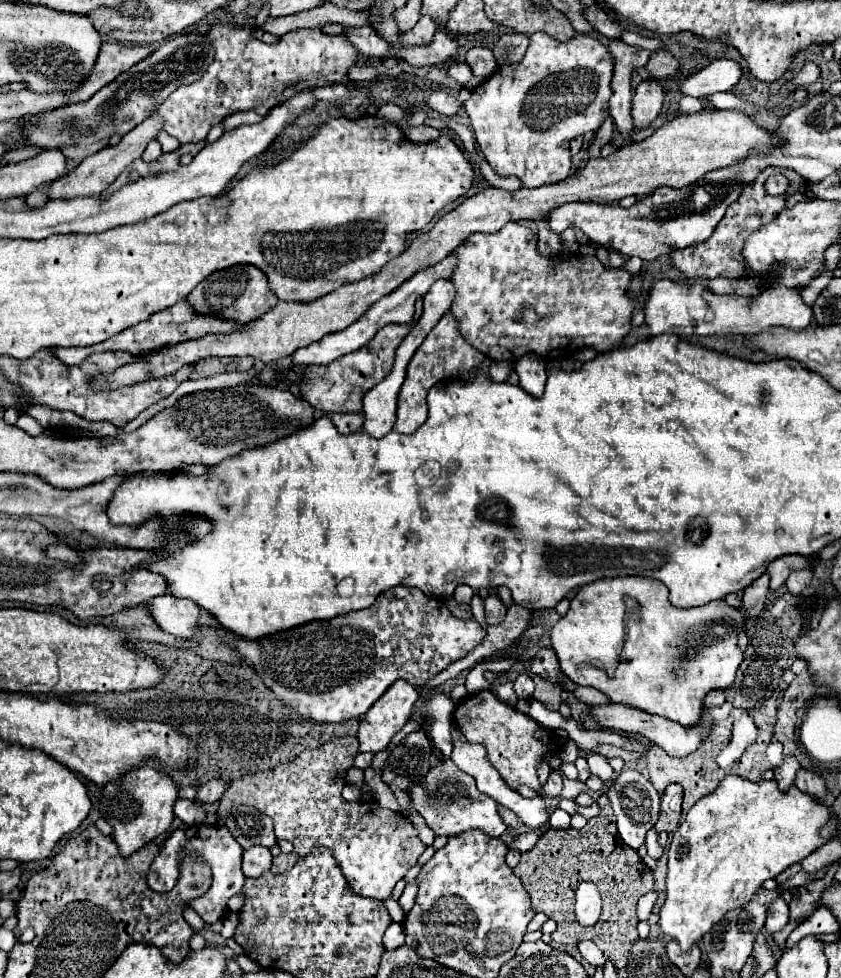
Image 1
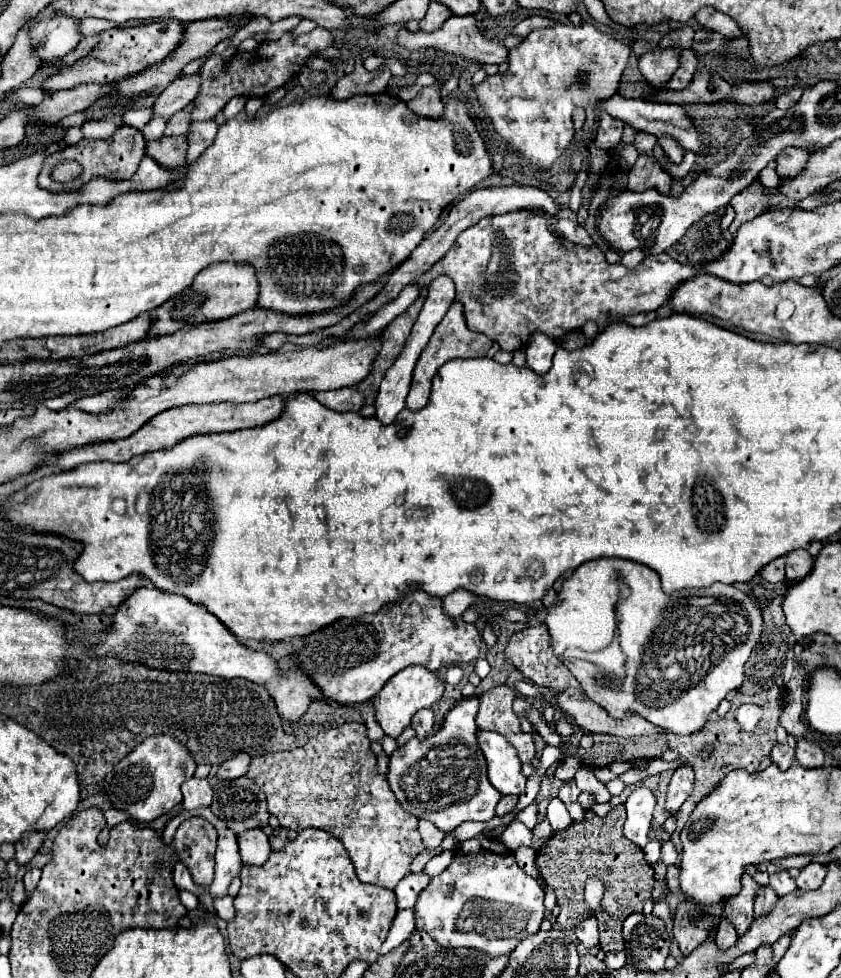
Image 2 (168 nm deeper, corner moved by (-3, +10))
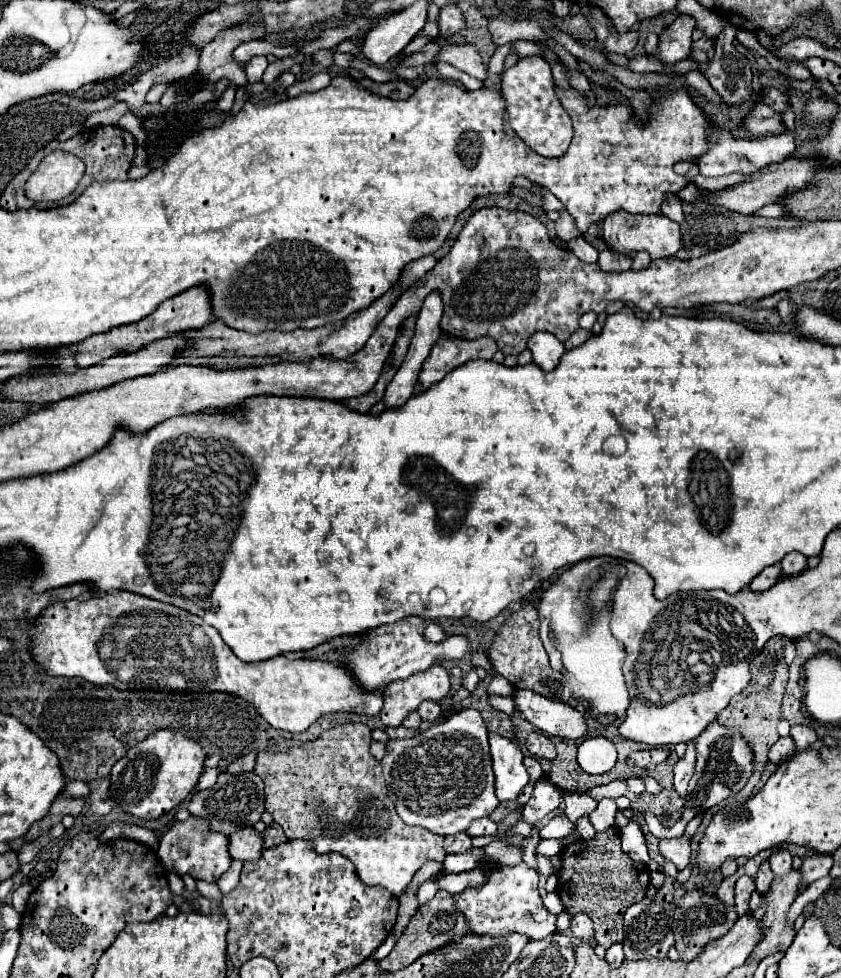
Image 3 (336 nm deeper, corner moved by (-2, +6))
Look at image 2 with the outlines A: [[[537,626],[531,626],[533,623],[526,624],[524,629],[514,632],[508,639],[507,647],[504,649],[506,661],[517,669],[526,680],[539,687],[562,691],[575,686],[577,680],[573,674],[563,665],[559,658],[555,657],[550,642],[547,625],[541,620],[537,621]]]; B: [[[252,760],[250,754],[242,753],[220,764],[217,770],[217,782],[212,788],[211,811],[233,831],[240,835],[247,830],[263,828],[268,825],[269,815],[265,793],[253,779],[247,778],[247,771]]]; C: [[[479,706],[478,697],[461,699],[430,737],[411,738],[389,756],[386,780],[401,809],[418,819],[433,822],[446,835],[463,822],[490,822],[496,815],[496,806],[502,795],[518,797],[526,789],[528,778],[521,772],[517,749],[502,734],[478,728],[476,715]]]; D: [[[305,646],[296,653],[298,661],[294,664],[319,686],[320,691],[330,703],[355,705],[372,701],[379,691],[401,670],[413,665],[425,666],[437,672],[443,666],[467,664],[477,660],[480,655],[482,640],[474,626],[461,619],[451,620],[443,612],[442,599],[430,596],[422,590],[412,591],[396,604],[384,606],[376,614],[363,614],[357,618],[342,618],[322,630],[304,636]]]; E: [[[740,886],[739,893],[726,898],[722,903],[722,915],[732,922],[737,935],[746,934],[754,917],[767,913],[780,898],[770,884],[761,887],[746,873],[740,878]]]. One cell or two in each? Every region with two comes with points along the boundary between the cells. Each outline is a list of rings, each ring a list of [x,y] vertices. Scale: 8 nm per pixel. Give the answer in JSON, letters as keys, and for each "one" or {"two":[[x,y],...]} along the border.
{"A":"one","B":{"two":[[246,775],[243,774],[232,779],[218,780]]},"C":{"two":[[480,729],[476,733],[476,739],[485,758],[488,780],[502,794]]},"D":"one","E":{"two":[[760,886],[753,899],[754,916]]}}

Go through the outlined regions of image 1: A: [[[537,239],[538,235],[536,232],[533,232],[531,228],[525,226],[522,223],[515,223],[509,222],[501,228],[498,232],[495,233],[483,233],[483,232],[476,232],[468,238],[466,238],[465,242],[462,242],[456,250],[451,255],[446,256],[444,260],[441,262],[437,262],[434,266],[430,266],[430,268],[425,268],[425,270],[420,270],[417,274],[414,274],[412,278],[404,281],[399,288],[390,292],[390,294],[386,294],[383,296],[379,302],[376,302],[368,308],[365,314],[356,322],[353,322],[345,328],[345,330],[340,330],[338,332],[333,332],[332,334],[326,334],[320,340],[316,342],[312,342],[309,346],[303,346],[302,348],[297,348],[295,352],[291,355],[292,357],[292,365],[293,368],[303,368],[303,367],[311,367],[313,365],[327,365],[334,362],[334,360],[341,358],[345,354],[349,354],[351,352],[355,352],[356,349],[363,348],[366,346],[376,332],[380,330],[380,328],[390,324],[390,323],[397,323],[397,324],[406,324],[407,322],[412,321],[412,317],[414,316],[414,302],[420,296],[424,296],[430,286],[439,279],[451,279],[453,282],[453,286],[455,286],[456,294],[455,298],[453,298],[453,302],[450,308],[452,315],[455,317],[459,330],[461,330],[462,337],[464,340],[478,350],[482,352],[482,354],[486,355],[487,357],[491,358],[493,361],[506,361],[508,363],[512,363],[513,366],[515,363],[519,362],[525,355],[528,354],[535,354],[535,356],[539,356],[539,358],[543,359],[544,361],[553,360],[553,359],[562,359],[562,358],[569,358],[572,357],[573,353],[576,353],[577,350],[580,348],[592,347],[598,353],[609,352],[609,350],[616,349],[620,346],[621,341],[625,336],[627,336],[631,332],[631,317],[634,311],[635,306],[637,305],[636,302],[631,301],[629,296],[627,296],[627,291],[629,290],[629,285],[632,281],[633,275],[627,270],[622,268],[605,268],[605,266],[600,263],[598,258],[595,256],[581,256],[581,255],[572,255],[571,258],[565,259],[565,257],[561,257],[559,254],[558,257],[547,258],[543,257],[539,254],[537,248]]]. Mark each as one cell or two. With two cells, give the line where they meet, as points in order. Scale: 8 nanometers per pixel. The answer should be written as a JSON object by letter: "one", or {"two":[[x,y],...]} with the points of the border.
{"A":{"two":[[452,254],[456,257],[456,265],[451,274],[451,279]]}}

